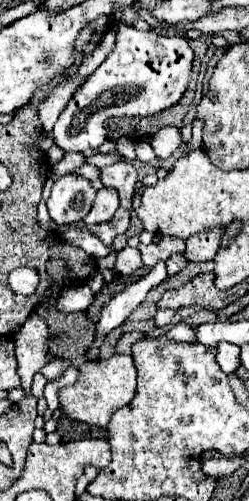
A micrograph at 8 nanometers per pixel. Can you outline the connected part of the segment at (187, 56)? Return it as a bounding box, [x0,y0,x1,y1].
[53,22,193,152]

